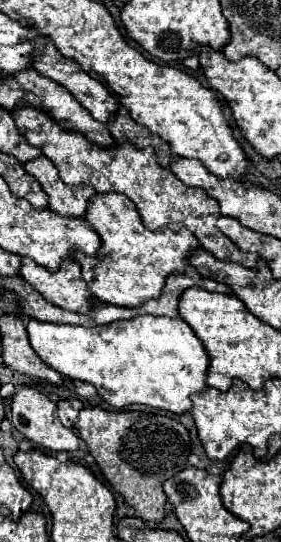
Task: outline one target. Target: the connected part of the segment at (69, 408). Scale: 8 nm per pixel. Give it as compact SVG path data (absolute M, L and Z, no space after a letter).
M73 397L73 399L59 401L57 407L59 407L59 419L61 419L61 423L71 429L75 425L75 421L77 421L79 411L83 409L83 403L77 397Z

